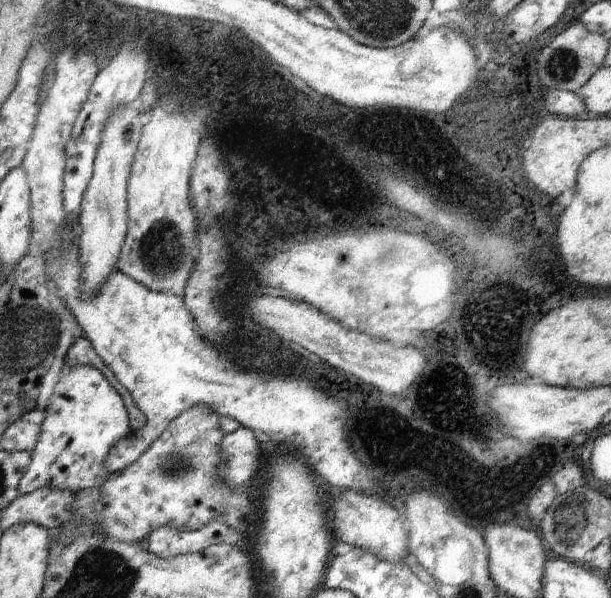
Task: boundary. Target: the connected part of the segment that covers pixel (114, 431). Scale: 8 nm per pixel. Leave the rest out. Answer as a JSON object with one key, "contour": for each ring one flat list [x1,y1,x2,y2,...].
{"contour":[[61,365,43,415,43,423,36,427,39,437,31,451,31,463,18,484,19,496,43,487,73,492,105,483,111,475,105,471,109,451,132,432,123,401,107,379,95,367]]}

